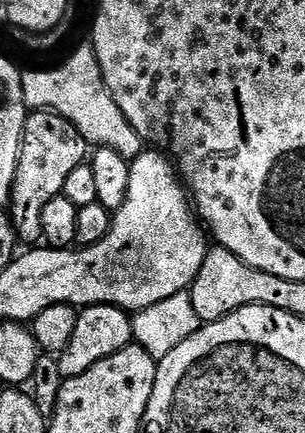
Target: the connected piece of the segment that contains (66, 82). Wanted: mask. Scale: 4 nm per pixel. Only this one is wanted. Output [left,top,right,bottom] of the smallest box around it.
[22,45,144,160]

